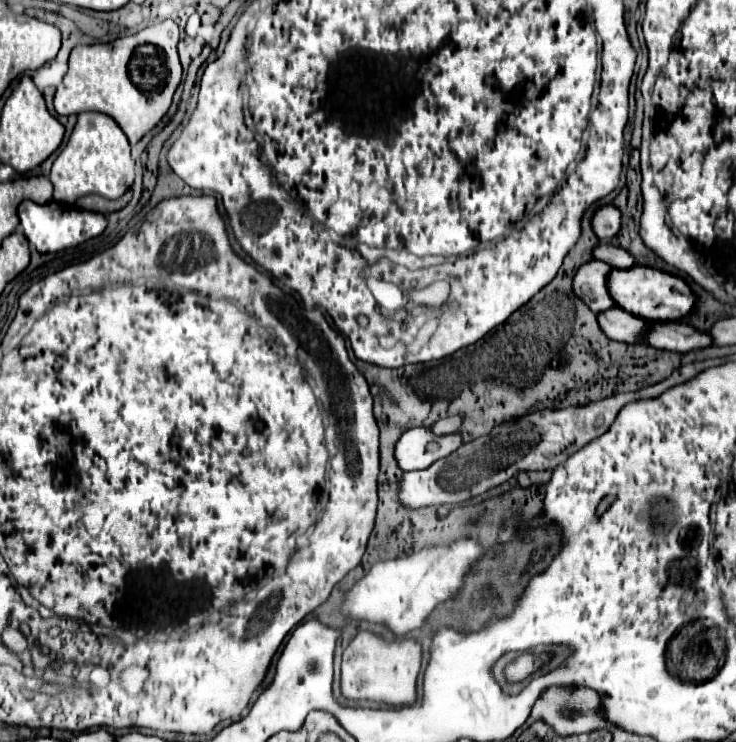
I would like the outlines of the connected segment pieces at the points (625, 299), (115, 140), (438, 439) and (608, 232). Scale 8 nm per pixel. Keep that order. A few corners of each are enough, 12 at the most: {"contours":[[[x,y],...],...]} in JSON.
{"contours":[[[649,266],[613,270],[619,308],[647,322],[693,314],[697,298],[677,276]],[[77,116],[55,158],[55,200],[119,200],[135,178],[125,132]],[[411,428],[395,444],[403,472],[429,468],[461,446],[459,434]],[[613,204],[599,208],[593,230],[609,242],[621,230],[621,210]]]}

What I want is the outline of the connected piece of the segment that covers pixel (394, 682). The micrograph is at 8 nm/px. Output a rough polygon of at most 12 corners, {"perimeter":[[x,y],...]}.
{"perimeter":[[359,632],[341,690],[391,706],[417,700],[421,648]]}

